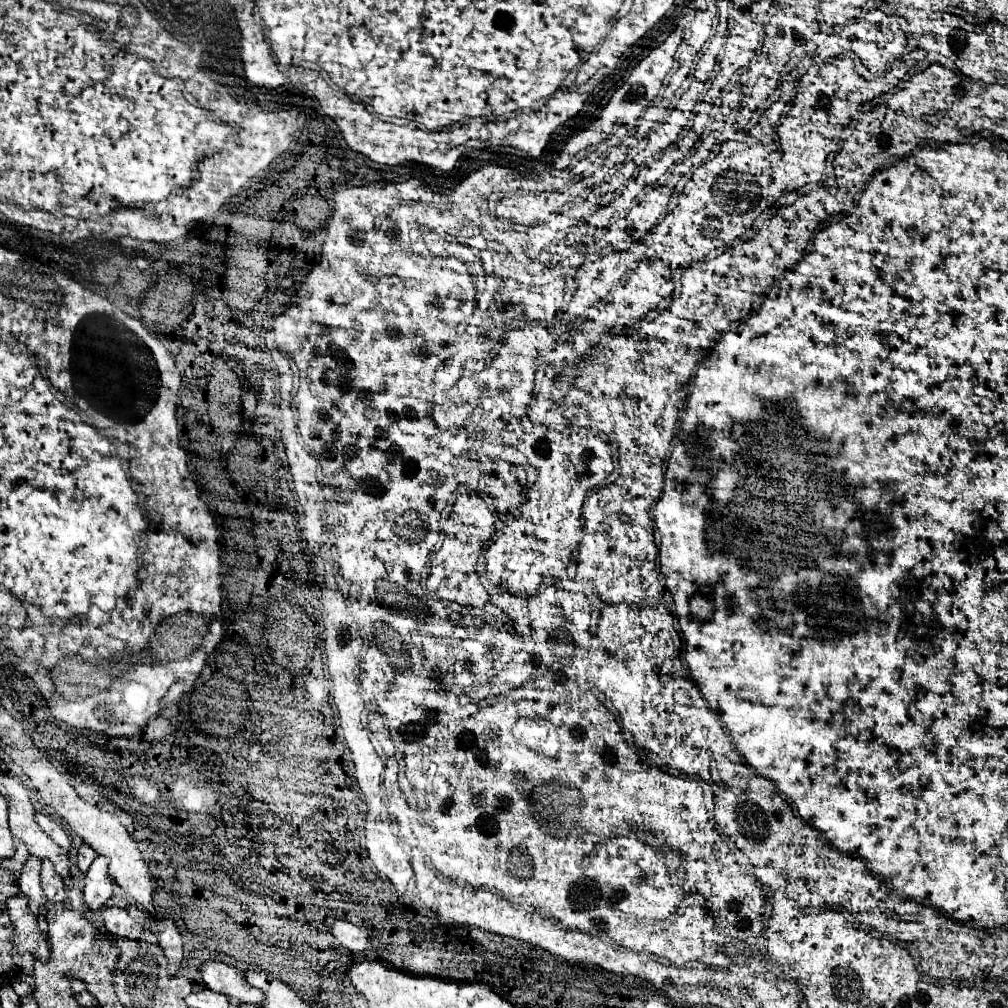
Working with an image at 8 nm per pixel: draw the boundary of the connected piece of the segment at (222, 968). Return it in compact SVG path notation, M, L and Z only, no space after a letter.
M205 961L199 965L201 979L207 989L227 995L229 999L237 999L241 1003L259 1003L261 995L255 987L251 987L245 977L231 965L221 961Z

